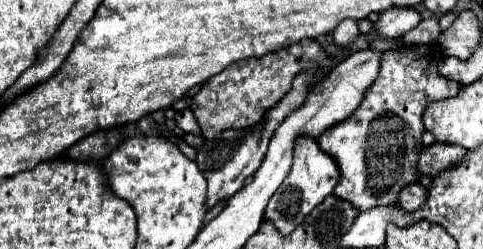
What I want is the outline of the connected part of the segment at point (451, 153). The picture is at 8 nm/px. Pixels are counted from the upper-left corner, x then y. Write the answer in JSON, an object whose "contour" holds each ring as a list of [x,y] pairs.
{"contour":[[[434,144],[428,146],[420,152],[420,160],[418,160],[418,168],[422,174],[430,174],[434,168],[434,176],[438,176],[440,172],[444,172],[448,166],[456,166],[464,156],[466,156],[466,148],[460,146],[452,146],[452,144]]]}

